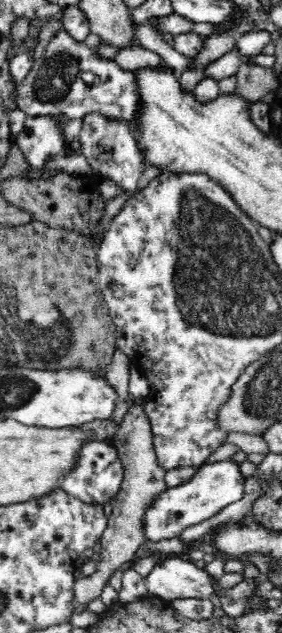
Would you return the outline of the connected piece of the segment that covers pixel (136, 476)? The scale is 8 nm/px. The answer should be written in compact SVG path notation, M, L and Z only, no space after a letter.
M137 402L135 406L129 406L111 440L112 444L119 449L119 457L125 465L125 476L121 482L121 490L115 496L112 514L108 516L106 530L100 540L101 561L97 563L97 570L90 576L80 576L75 580L75 586L73 586L75 598L72 603L75 606L87 607L92 598L101 596L102 592L108 588L111 573L119 569L123 563L127 563L134 556L137 548L147 541L145 514L153 506L155 498L167 492L167 488L170 487L165 481L166 470L163 470L156 460L150 424L142 405Z

